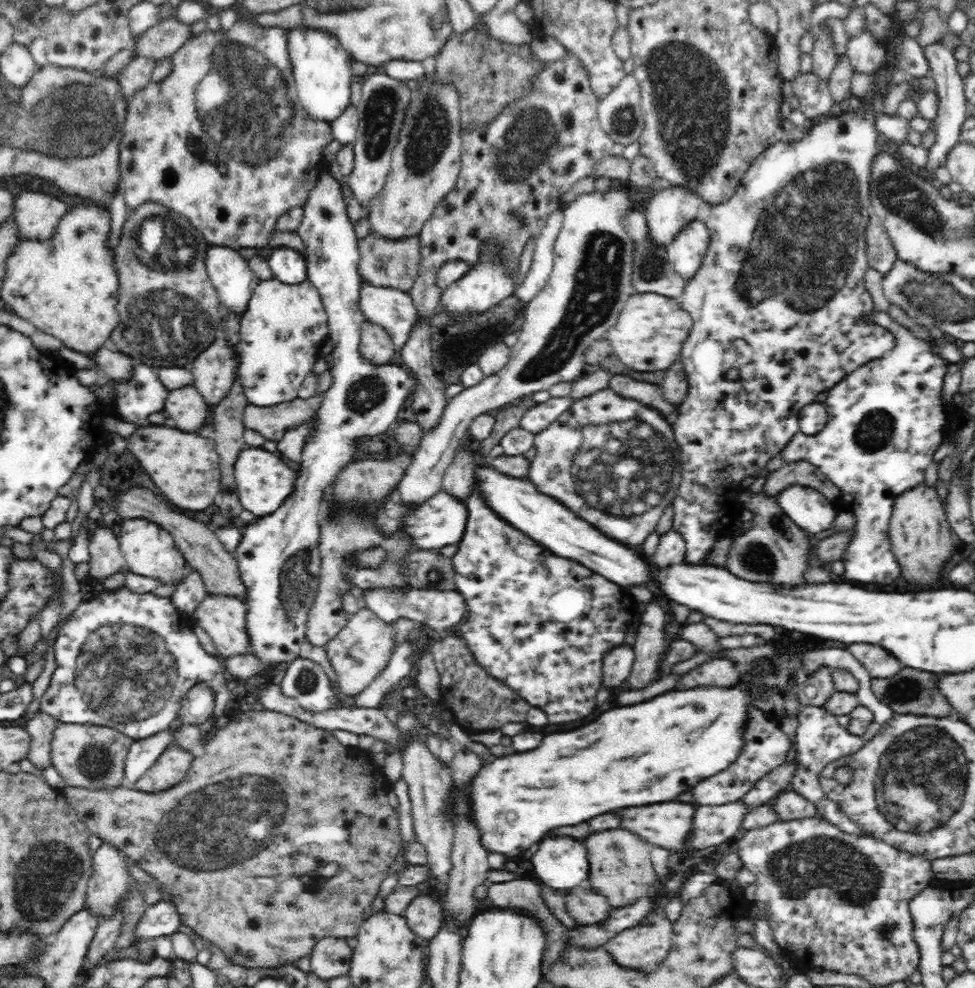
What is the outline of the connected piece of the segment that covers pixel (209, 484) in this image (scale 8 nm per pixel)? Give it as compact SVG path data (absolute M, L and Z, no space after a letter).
M142 426L127 439L127 448L134 452L142 468L148 468L160 492L176 506L186 510L204 510L220 492L220 470L214 440L186 434L168 426Z

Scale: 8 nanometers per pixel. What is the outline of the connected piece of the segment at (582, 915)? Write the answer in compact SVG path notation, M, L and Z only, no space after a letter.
M585 884L565 893L564 898L567 911L578 926L599 924L612 910L604 896L589 892Z

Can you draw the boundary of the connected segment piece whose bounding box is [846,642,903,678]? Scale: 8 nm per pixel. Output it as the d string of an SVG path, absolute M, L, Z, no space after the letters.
M858 642L847 645L846 648L868 670L872 678L890 678L903 670L900 662L896 662L896 658L892 658L892 654L882 650L881 646Z

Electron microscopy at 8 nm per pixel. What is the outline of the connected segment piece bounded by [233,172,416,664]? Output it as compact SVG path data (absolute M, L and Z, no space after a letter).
M322 172L316 187L310 192L303 206L304 217L297 229L306 248L320 248L320 250L305 250L304 255L307 258L307 280L318 289L328 317L328 337L333 342L329 357L332 380L316 408L316 414L312 418L312 430L306 436L300 450L302 460L299 462L294 492L270 516L256 517L246 526L242 530L240 544L233 553L246 589L245 628L249 634L249 650L253 656L258 656L258 659L266 664L278 664L278 662L290 664L290 660L294 661L300 657L300 642L304 640L307 631L308 610L314 605L319 588L321 570L319 520L323 515L326 487L332 484L344 466L353 461L359 438L374 438L377 434L385 434L394 427L400 408L404 406L406 398L414 392L416 386L416 379L410 372L406 372L406 368L400 368L400 364L374 365L360 352L361 327L365 316L359 305L362 284L357 265L360 260L359 238L354 232L352 221L346 215L346 205L342 197L341 184L338 180L332 178L329 173Z

